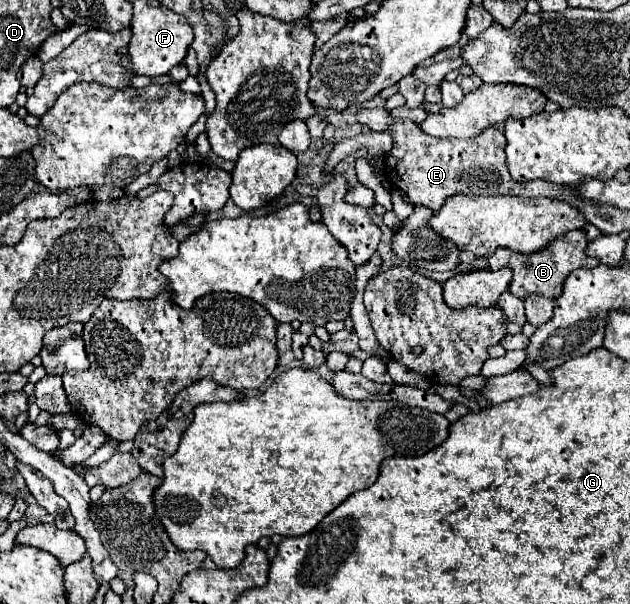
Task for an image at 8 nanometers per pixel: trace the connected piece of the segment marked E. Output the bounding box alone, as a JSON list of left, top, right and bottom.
[356,108,562,210]

